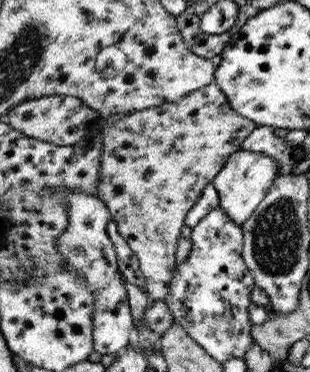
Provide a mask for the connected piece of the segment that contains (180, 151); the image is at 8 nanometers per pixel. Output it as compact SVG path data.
M213 82L204 86L203 89L196 90L175 102L166 102L164 105L154 106L151 109L129 113L123 118L115 120L104 130L103 141L101 141L104 153L101 157L100 185L96 196L108 205L108 209L112 211L112 220L118 224L120 235L127 241L131 250L137 255L140 269L146 280L144 284L145 292L147 292L150 300L164 300L171 292L171 282L175 280L176 274L176 250L179 245L181 228L187 224L188 213L191 212L192 206L201 198L204 188L220 174L225 164L229 162L229 158L231 158L232 154L239 152L239 150L243 148L243 143L256 128L256 123L253 122L252 119L245 118L244 115L237 112L237 110L231 106L227 95L221 90L220 85Z

